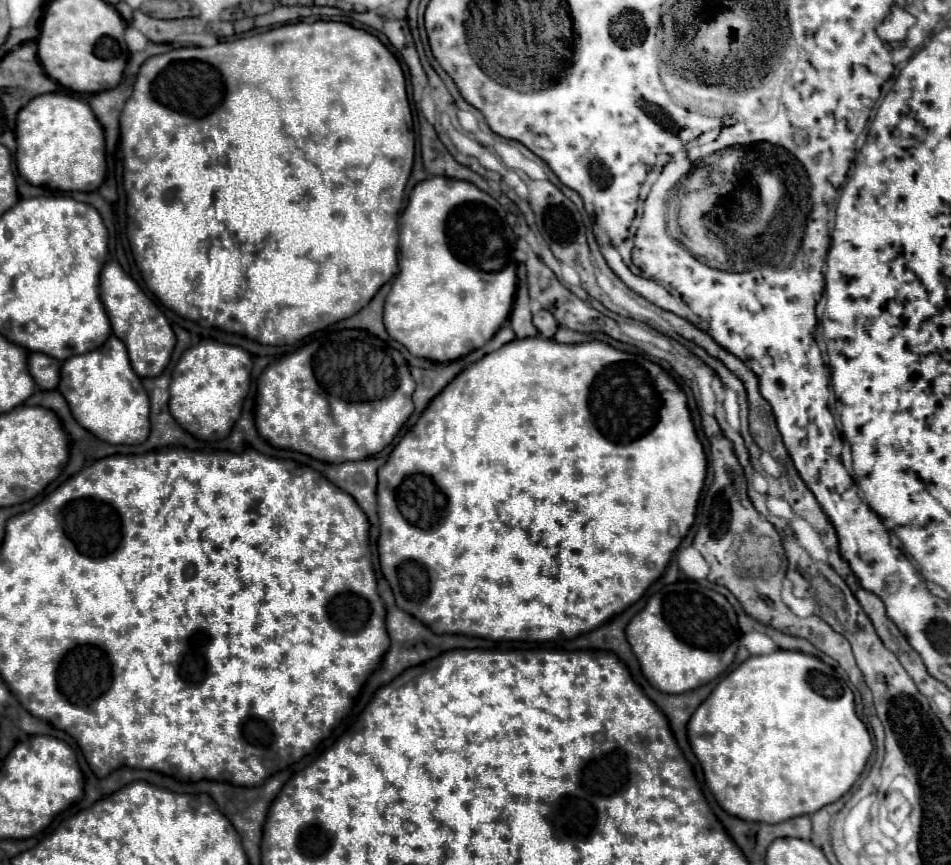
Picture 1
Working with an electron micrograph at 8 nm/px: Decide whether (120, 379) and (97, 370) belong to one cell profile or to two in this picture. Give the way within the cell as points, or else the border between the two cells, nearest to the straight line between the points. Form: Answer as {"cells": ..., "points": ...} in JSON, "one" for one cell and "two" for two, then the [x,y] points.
{"cells":"one","points":[[109,385]]}

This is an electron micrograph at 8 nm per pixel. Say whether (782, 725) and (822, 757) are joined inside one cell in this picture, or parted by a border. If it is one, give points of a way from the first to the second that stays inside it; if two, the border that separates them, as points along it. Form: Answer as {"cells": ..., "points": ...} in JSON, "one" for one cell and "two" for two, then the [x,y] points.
{"cells":"one","points":[[802,740],[818,758]]}

